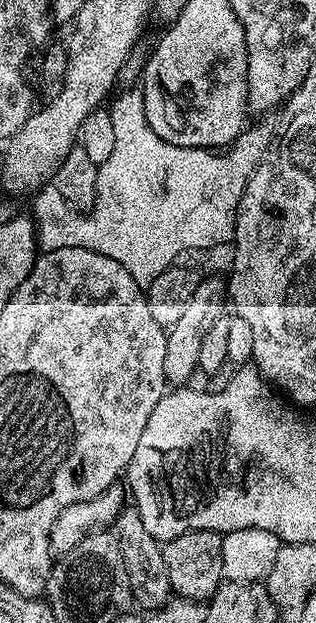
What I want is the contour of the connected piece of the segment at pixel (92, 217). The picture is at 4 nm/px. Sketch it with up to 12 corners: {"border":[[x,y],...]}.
{"border":[[142,90],[89,210],[47,185],[37,243],[96,251],[146,285],[234,240],[275,113],[225,153],[153,133]]}

